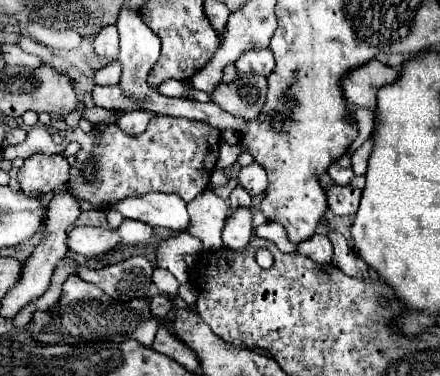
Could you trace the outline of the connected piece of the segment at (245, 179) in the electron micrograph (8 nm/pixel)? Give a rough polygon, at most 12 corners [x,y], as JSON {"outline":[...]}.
{"outline":[[257,162],[239,170],[237,184],[251,196],[267,190],[267,174]]}

